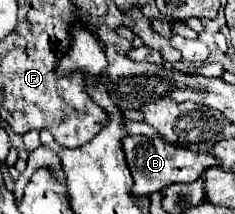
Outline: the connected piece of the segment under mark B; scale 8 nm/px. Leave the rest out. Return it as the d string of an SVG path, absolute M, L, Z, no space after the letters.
M126 136L126 140L122 140L122 150L126 154L126 162L128 162L128 168L134 178L134 186L132 186L134 196L150 196L152 192L158 192L158 190L166 188L168 184L176 184L176 182L194 182L196 178L202 176L202 172L206 172L206 168L210 168L214 164L212 154L190 152L190 150L170 144L158 136L154 136L154 138Z

